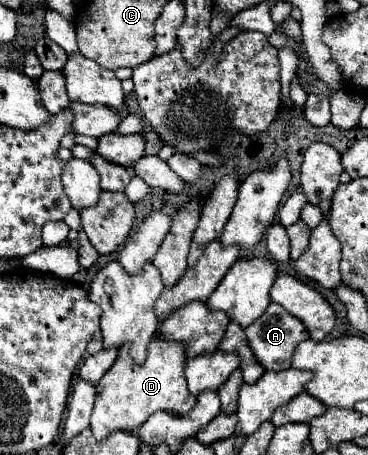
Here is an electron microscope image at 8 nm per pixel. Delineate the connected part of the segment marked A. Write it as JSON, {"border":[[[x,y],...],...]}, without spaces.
{"border":[[[271,303],[265,313],[255,319],[247,329],[245,329],[245,335],[249,339],[249,347],[255,355],[255,359],[263,365],[263,369],[267,371],[283,371],[283,369],[289,369],[291,367],[291,355],[293,355],[293,349],[297,347],[297,343],[305,341],[309,335],[305,331],[305,325],[295,319],[291,313],[287,313],[283,307]]]}

